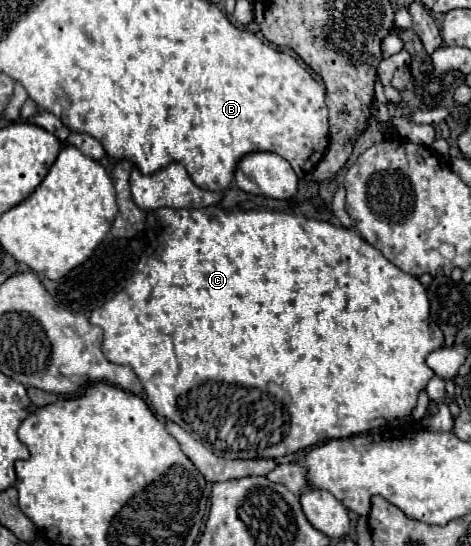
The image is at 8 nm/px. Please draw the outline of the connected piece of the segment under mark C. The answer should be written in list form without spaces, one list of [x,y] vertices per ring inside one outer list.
[[[209,206],[201,210],[159,208],[155,216],[163,228],[161,250],[141,260],[133,276],[127,280],[127,286],[101,308],[93,310],[89,322],[103,328],[103,354],[107,356],[107,360],[123,366],[129,364],[133,368],[135,376],[143,384],[145,400],[157,416],[179,424],[213,452],[223,452],[227,460],[235,460],[279,458],[333,438],[365,434],[369,430],[381,428],[395,418],[411,414],[417,404],[419,390],[425,388],[433,376],[433,370],[429,370],[425,364],[425,356],[443,346],[441,330],[429,326],[429,300],[425,296],[425,286],[417,278],[401,272],[377,248],[361,240],[353,230],[305,216],[295,216],[294,212],[289,214],[286,211],[267,209],[223,212],[219,206]]]

